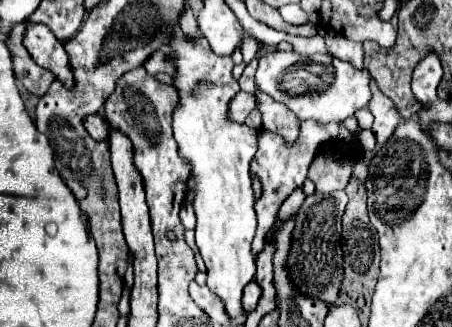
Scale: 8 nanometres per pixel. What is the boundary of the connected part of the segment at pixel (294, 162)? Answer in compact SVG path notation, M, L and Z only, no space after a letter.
M302 121L300 123L300 135L294 141L294 145L284 145L284 139L280 135L268 133L268 131L260 131L258 133L258 151L250 163L250 171L254 175L258 175L260 183L262 183L262 197L256 201L256 215L258 215L258 231L256 237L252 241L252 255L254 259L262 253L264 249L264 235L268 233L268 229L274 223L274 217L282 205L282 201L292 193L292 189L300 187L308 175L310 163L316 157L316 151L320 147L320 143L324 141L334 141L338 135L338 123L328 123L328 125L318 125L316 121Z

